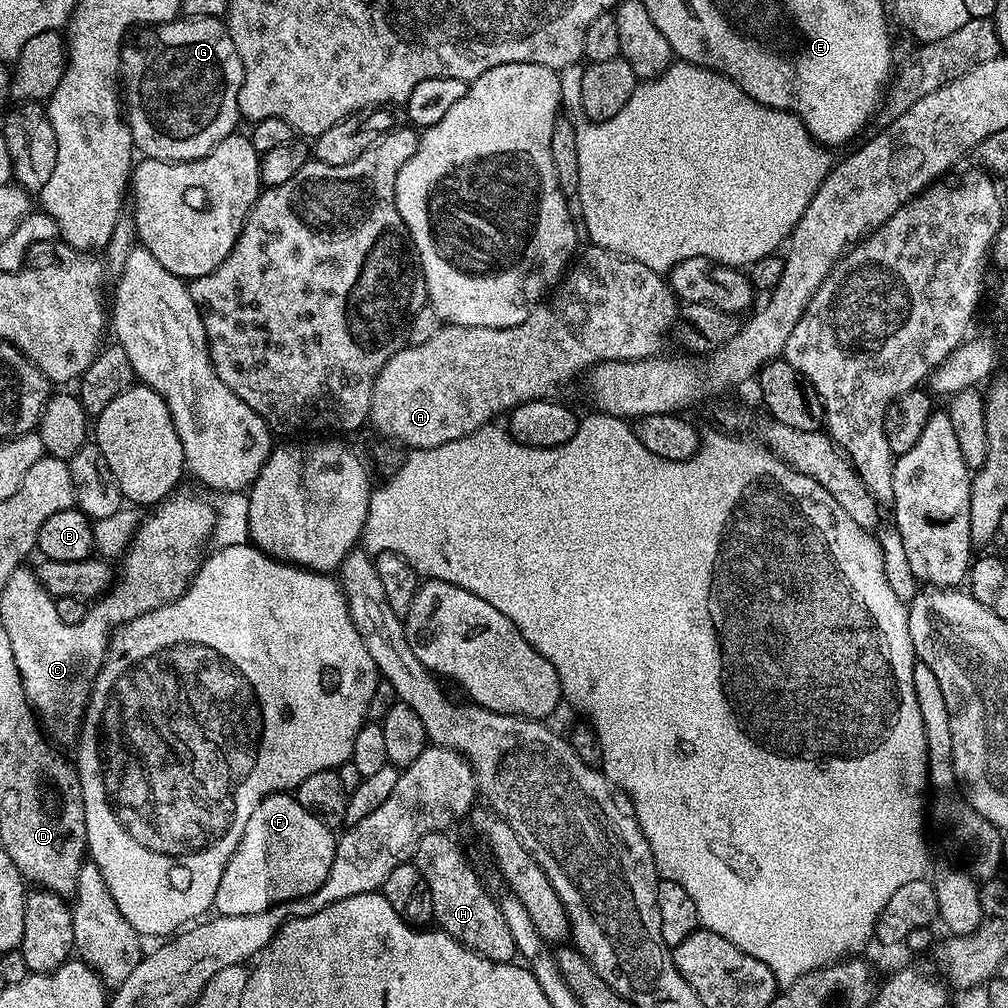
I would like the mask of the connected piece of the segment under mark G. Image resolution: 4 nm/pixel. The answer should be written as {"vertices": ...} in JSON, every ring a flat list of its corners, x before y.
{"vertices":[[201,16,195,18,177,18,171,20,169,24,158,24,141,32,144,33,137,38,136,44,132,44,132,42,125,43,124,47,120,50,120,63,124,75,122,80,122,100,126,105,126,119,135,151,141,157,150,160,179,162,202,158,210,150,214,150,214,146,218,146,218,142,222,142,227,136,233,135,237,131,236,123,241,123,242,120,240,107,238,106,238,94,244,81,242,58,238,58,238,50,230,38,225,21,214,16,210,18,202,18]]}

